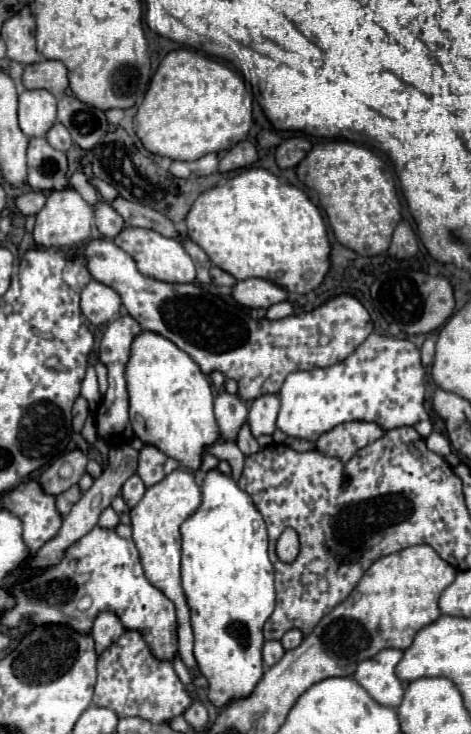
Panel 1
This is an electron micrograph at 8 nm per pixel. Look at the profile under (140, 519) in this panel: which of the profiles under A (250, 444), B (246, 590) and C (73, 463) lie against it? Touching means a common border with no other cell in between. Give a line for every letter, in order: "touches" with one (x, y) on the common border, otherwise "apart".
A: apart
B: touches (181, 582)
C: apart

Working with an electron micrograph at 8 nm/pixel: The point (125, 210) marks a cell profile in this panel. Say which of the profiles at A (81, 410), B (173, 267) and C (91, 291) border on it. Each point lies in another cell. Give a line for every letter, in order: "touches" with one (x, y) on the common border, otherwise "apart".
A: apart
B: touches (156, 232)
C: apart

